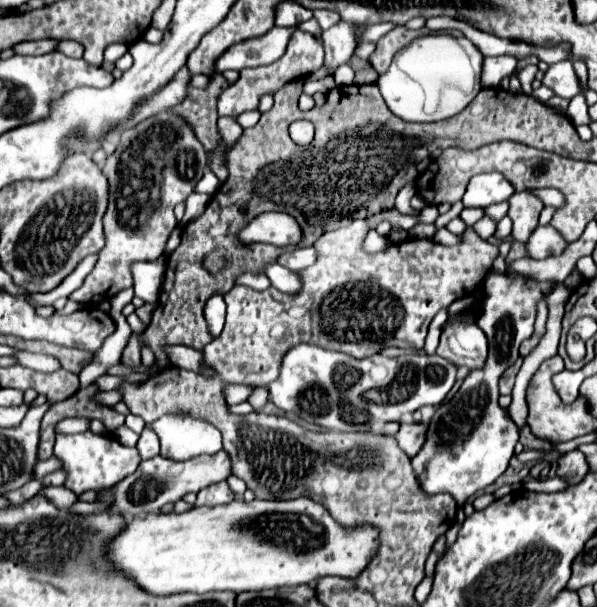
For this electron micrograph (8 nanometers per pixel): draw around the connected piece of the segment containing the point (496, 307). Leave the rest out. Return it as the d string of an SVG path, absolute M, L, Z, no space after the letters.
M488 272L486 280L484 280L484 290L486 290L488 298L484 302L484 312L482 312L478 322L480 322L480 330L488 336L488 364L484 364L484 368L480 368L476 372L470 372L468 378L464 380L464 384L460 386L460 390L456 392L456 396L450 402L444 402L436 408L436 414L432 416L430 426L428 426L426 444L412 458L412 468L418 476L424 492L428 492L428 494L448 492L456 498L456 502L460 506L472 494L476 494L478 490L484 490L498 476L502 476L504 470L508 468L510 458L514 456L514 446L518 442L518 426L512 422L508 412L504 412L498 404L498 396L500 396L498 394L498 380L504 374L504 370L516 362L518 346L522 344L522 340L532 336L534 318L536 318L536 304L538 304L538 300L546 300L548 292L552 290L552 284L550 282L534 282L530 278L512 280L506 274Z

